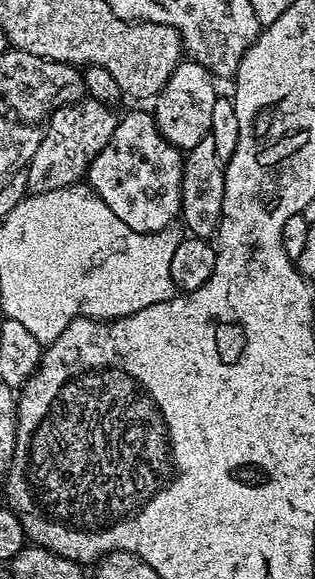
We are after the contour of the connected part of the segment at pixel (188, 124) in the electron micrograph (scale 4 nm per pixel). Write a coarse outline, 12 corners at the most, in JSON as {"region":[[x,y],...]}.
{"region":[[190,58],[154,97],[161,134],[180,150],[211,134],[216,81]]}

